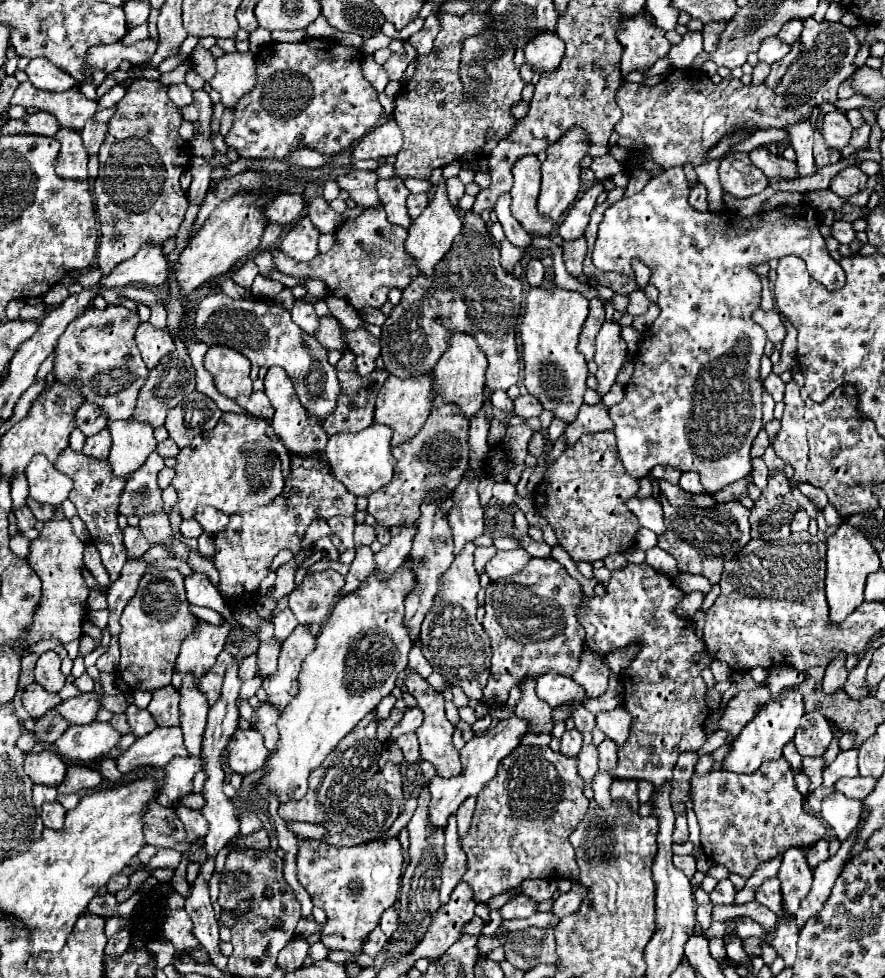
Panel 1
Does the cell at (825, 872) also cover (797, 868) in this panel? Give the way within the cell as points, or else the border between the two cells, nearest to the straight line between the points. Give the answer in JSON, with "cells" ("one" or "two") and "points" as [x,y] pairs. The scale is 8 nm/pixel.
{"cells":"two","points":[[795,916],[796,912],[798,911],[800,902],[808,895],[808,892],[810,892],[811,890],[811,885],[813,882],[813,869]]}

